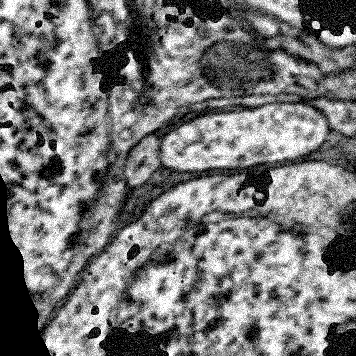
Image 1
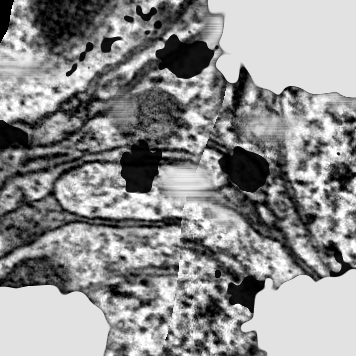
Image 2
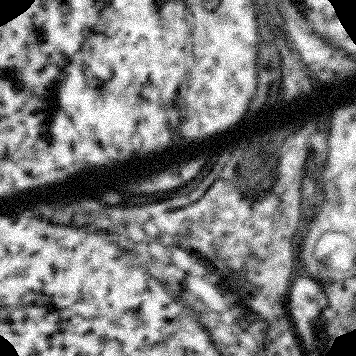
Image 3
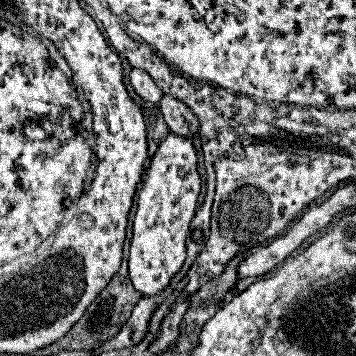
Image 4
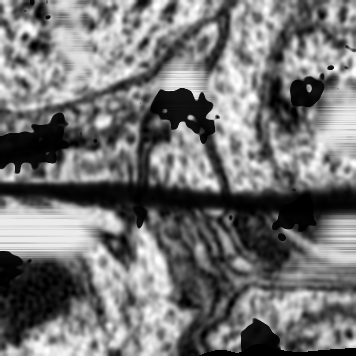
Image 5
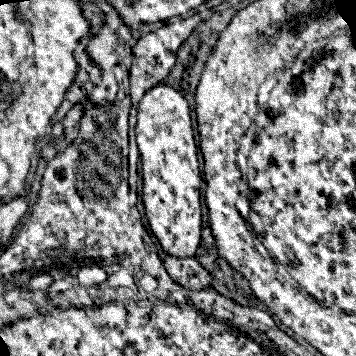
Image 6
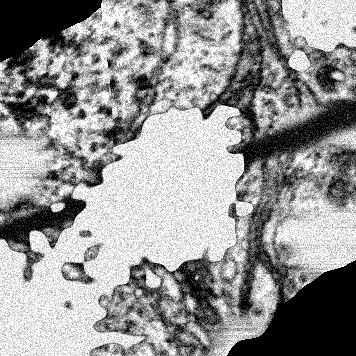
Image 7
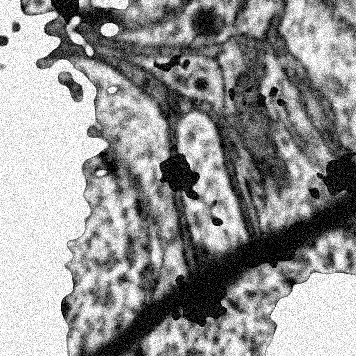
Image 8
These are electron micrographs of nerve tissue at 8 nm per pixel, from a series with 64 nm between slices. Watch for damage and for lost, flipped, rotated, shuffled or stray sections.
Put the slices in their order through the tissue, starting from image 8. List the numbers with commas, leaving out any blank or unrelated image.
8, 3, 7, 6, 1, 2, 4, 5

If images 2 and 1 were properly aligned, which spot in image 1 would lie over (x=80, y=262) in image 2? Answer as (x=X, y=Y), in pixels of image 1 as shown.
(x=310, y=204)

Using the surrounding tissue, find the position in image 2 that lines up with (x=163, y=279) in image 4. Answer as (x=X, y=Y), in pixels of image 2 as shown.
(x=72, y=181)

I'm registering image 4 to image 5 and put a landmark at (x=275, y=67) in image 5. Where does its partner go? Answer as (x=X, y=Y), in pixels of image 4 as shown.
(x=70, y=102)

